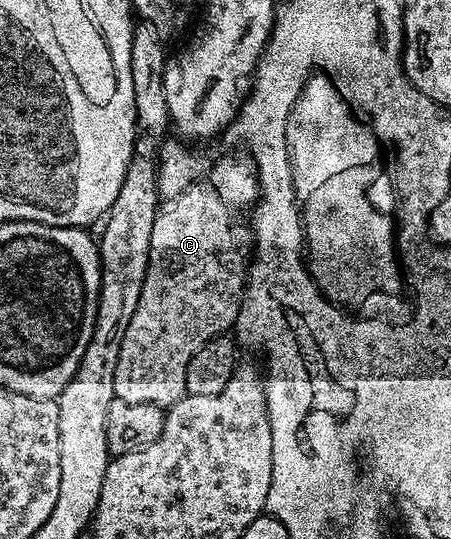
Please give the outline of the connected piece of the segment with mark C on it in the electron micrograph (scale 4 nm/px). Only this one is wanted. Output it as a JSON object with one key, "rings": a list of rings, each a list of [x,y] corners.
{"rings":[[[244,154],[244,156],[224,156],[220,161],[217,162],[216,165],[213,166],[212,169],[208,172],[208,177],[205,180],[200,180],[197,182],[189,183],[188,188],[184,192],[179,192],[176,195],[171,197],[172,200],[163,205],[157,211],[156,221],[154,222],[154,234],[150,234],[150,254],[148,255],[148,273],[146,274],[146,278],[144,279],[144,285],[142,286],[142,294],[138,298],[138,310],[134,310],[134,318],[130,318],[130,326],[126,326],[126,338],[122,338],[122,350],[118,350],[118,366],[114,366],[114,390],[116,391],[116,399],[117,400],[125,400],[126,402],[134,402],[137,404],[138,402],[146,402],[147,404],[156,404],[159,408],[163,408],[165,410],[172,407],[172,405],[176,404],[180,401],[180,397],[185,395],[186,392],[186,370],[190,366],[190,358],[194,358],[194,354],[198,354],[198,350],[202,350],[202,346],[206,346],[206,342],[210,342],[214,339],[215,336],[222,336],[228,333],[231,333],[233,329],[236,327],[236,320],[242,314],[241,300],[244,297],[244,286],[246,283],[246,277],[250,271],[250,249],[254,244],[254,237],[250,231],[249,225],[246,223],[246,216],[244,220],[244,211],[251,209],[253,205],[257,203],[259,194],[262,189],[262,181],[258,175],[258,164],[257,161],[253,160],[251,155]]]}

